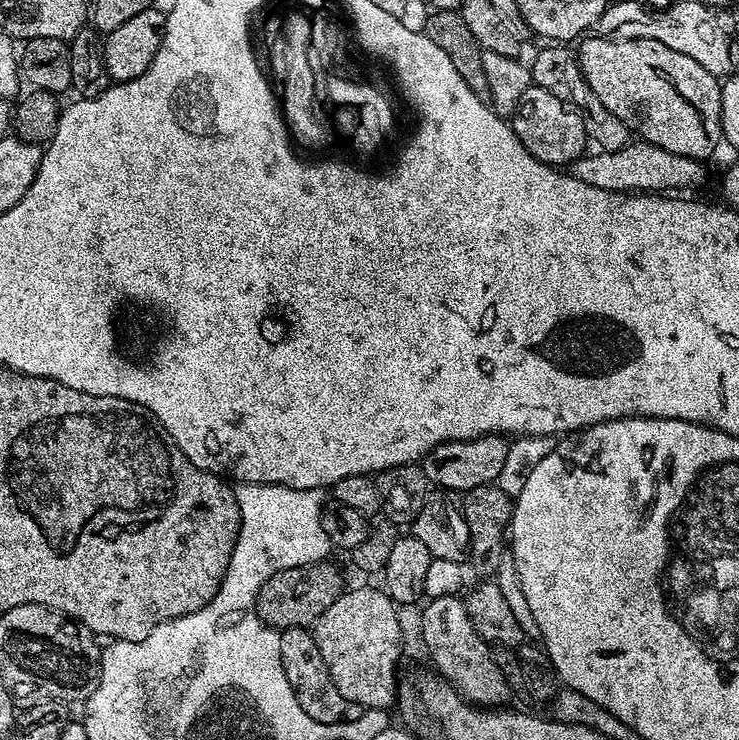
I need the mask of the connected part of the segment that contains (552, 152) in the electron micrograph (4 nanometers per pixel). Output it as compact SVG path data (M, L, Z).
M531 87L518 98L518 106L510 117L510 123L514 134L534 154L534 158L541 160L543 164L553 166L570 166L585 155L590 141L586 134L586 126L582 126L582 118L562 98L554 98L550 90L542 90Z

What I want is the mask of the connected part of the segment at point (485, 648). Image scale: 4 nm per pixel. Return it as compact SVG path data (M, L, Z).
M459 595L434 596L427 601L420 616L420 636L430 659L436 663L435 671L447 680L469 704L484 710L496 710L508 700L509 677L504 675L501 662L492 657L493 649L483 640L470 622L468 605Z

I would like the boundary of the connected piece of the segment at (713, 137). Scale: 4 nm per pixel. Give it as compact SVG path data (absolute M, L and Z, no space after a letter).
M588 34L579 44L580 69L590 90L598 94L602 106L614 118L628 127L629 133L637 132L643 143L695 160L707 161L716 147L721 147L721 81L710 70L698 66L694 58L686 58L686 54L678 54L678 50L650 38L611 40L609 36Z

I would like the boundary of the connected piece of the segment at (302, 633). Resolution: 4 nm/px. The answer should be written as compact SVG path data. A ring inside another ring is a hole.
M286 628L280 632L280 649L282 650L282 666L302 710L314 718L314 722L323 724L349 724L359 718L362 711L360 705L342 698L326 670L326 662L322 662L322 654L318 654L316 639L308 628Z

